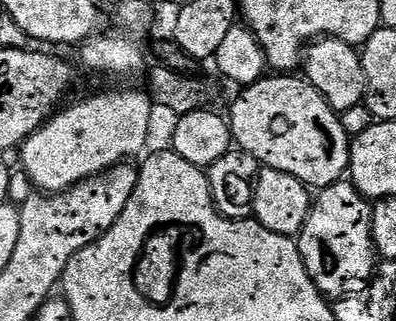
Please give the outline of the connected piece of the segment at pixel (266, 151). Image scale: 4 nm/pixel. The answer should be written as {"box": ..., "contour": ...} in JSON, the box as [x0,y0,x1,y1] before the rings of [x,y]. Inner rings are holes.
{"box":[230,75,352,191],"contour":[[[265,75],[252,85],[243,86],[237,93],[240,94],[232,105],[230,116],[232,139],[239,148],[250,151],[261,166],[286,171],[316,191],[330,187],[349,172],[348,160],[352,150],[349,135],[340,122],[340,114],[332,110],[326,98],[303,76]]]}

